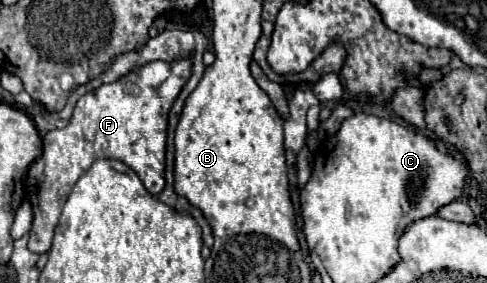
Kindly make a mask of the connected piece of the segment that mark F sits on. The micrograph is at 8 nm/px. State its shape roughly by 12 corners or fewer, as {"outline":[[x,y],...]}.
{"outline":[[192,59],[84,93],[28,169],[30,251],[52,247],[96,159],[164,189],[168,113]]}

